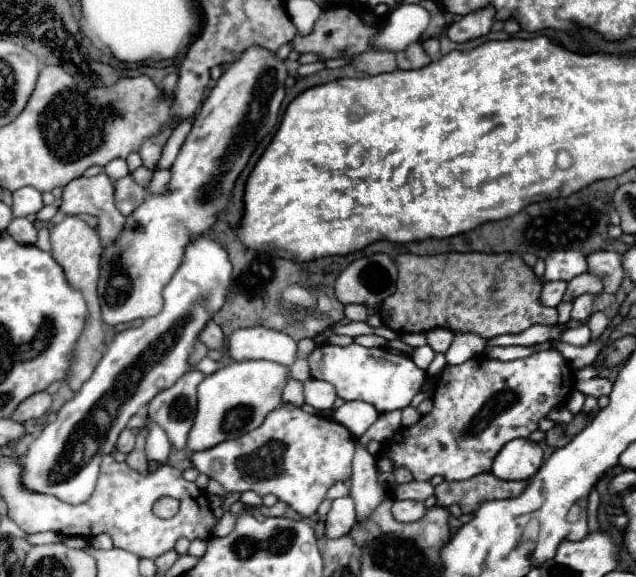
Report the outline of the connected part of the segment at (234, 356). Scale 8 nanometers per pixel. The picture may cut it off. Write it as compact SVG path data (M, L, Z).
M268 327L238 329L226 339L226 357L232 361L268 359L290 367L296 355L296 341L290 335Z

